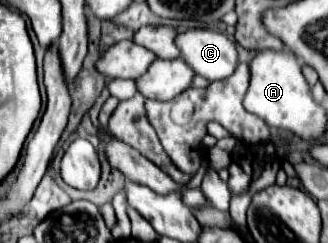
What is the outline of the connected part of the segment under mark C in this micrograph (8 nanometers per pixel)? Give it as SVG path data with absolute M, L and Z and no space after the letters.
M189 29L185 33L177 33L175 45L179 47L183 61L207 81L229 77L239 61L235 43L219 31Z

